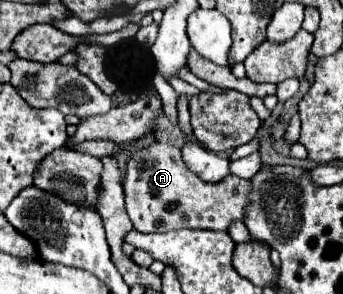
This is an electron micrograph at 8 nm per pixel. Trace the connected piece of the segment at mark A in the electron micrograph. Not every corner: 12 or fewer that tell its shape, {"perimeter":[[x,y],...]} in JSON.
{"perimeter":[[167,143],[135,151],[125,203],[143,233],[229,231],[251,181],[191,173]]}

